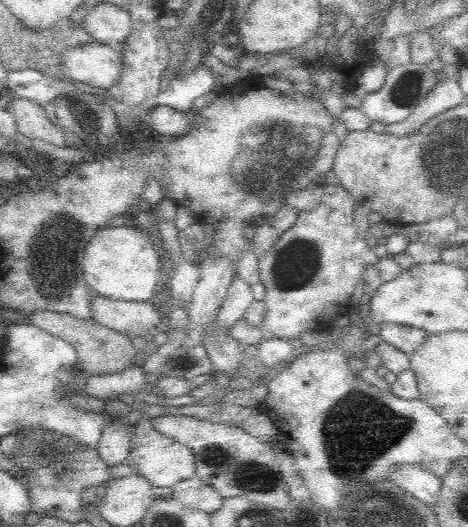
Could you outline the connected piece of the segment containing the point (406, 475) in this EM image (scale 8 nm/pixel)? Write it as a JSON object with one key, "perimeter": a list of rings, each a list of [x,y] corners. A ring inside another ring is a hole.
{"perimeter":[[[411,463],[396,467],[387,479],[430,507],[437,503],[442,487],[441,478]]]}

